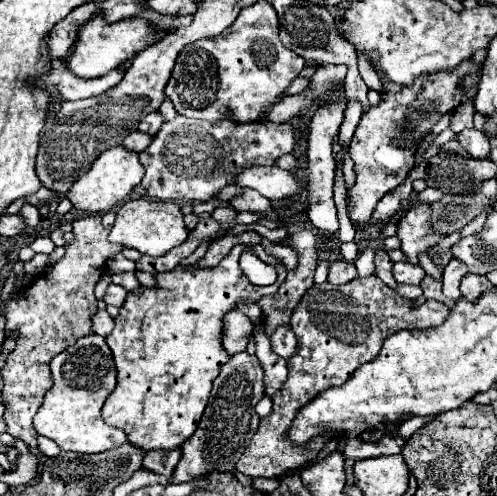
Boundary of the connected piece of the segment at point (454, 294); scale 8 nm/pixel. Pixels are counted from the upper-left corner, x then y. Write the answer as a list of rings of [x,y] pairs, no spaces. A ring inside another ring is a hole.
[[[456,258],[450,260],[450,264],[444,268],[442,274],[442,282],[444,282],[444,296],[458,300],[462,296],[460,292],[460,280],[468,274],[468,268],[464,268],[464,264]]]

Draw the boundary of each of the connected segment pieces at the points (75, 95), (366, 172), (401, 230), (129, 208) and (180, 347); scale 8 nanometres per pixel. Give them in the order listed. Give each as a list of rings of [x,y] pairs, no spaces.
[[[56,66],[38,84],[44,90],[48,88],[50,96],[58,96],[60,94],[64,100],[82,100],[82,98],[104,94],[108,88],[112,88],[114,84],[118,84],[122,80],[122,76],[124,76],[124,72],[112,70],[112,72],[108,72],[108,76],[84,80],[84,78],[72,76],[72,72]]]
[[[470,58],[460,62],[456,68],[450,68],[448,72],[420,76],[420,80],[416,80],[416,84],[410,84],[408,88],[404,88],[402,84],[392,84],[390,80],[384,80],[384,76],[380,76],[382,100],[380,104],[370,106],[364,112],[350,144],[356,184],[348,190],[348,214],[356,226],[368,222],[382,196],[406,180],[408,172],[416,164],[414,156],[422,138],[432,132],[440,116],[452,112],[452,108],[456,108],[456,104],[462,104],[462,100],[472,100],[476,96],[478,78],[480,66]]]
[[[420,204],[410,208],[398,222],[396,236],[402,240],[400,250],[408,256],[408,262],[413,265],[418,264],[418,254],[422,250],[428,250],[442,240],[442,236],[432,230],[428,218],[430,218],[430,206]]]
[[[130,198],[116,212],[116,222],[110,230],[108,240],[118,242],[126,248],[134,248],[140,254],[148,256],[164,256],[174,246],[180,246],[188,238],[188,228],[184,224],[184,216],[174,202],[158,202],[150,198]]]
[[[262,244],[252,246],[252,252],[266,264],[274,266],[278,270],[278,280],[272,286],[254,286],[248,282],[248,278],[242,274],[238,266],[238,258],[244,252],[244,246],[234,246],[228,256],[220,260],[220,264],[212,268],[196,268],[196,266],[176,266],[170,272],[156,274],[156,284],[152,288],[140,286],[134,292],[128,292],[128,300],[120,308],[120,314],[114,318],[114,330],[106,338],[106,344],[110,346],[114,354],[114,362],[118,368],[118,384],[114,392],[108,396],[102,418],[104,422],[120,428],[126,432],[128,442],[136,444],[144,452],[150,450],[172,450],[178,448],[184,440],[188,440],[194,430],[198,428],[198,422],[202,418],[202,412],[206,408],[212,382],[220,372],[222,360],[228,360],[228,352],[222,348],[222,320],[232,312],[240,302],[254,304],[262,296],[276,294],[280,284],[286,278],[284,264],[270,256]]]

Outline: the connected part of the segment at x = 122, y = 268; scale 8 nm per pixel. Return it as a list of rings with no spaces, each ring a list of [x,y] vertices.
[[[116,254],[110,262],[108,262],[108,270],[112,270],[112,272],[126,272],[126,270],[136,270],[136,264],[132,262],[132,260],[128,260],[128,258],[124,258],[122,254]]]

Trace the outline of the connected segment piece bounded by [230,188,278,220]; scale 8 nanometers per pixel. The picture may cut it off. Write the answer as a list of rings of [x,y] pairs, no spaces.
[[[244,188],[242,194],[234,196],[230,200],[230,206],[236,210],[236,212],[244,212],[244,210],[252,210],[252,212],[264,212],[266,218],[270,220],[276,220],[278,214],[276,210],[270,206],[270,200],[260,196],[256,190],[250,190],[250,188]]]

